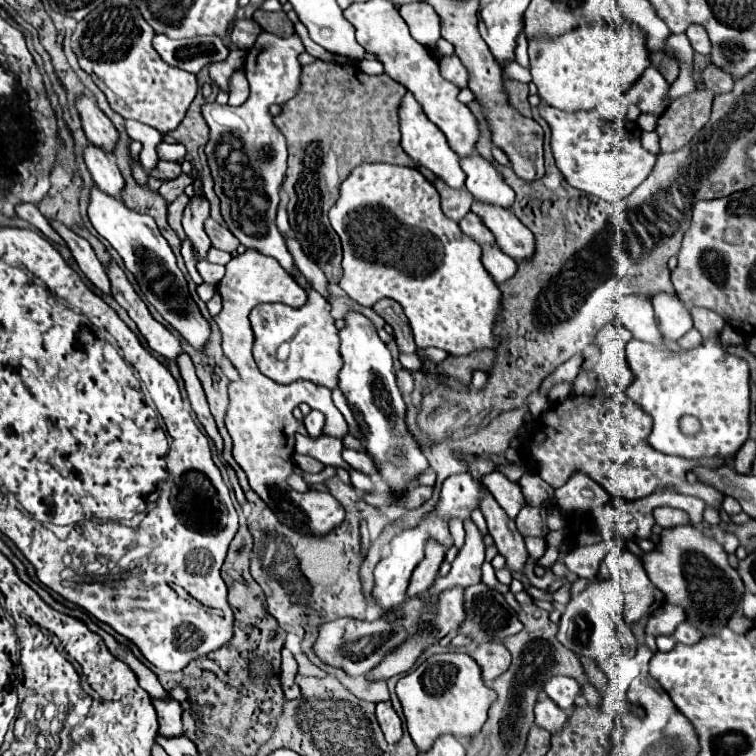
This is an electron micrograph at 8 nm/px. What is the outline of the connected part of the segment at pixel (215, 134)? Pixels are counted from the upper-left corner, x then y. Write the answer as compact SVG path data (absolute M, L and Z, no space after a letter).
M263 31L245 57L245 75L251 87L249 99L241 107L219 103L203 105L203 117L211 129L205 155L215 179L215 193L221 199L221 215L229 231L247 249L255 249L277 259L289 275L293 275L297 267L287 249L285 237L275 225L279 187L287 169L287 145L283 133L273 125L269 105L285 103L283 99L291 99L297 93L301 77L297 55L301 51L305 51L305 47L299 35L283 39Z

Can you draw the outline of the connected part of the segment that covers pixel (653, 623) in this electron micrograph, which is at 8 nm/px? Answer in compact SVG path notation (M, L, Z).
M665 603L663 607L659 607L647 621L647 627L645 627L645 645L655 653L657 647L655 647L655 639L659 635L671 635L675 631L675 627L679 623L685 621L685 611L683 607L677 607L677 605L671 605L671 603Z

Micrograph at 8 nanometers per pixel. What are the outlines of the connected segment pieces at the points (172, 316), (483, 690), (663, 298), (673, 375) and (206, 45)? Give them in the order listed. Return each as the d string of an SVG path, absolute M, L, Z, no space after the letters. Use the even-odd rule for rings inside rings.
M97 185L91 187L87 215L89 215L89 221L93 223L95 231L111 243L111 247L125 261L125 267L135 275L149 305L153 305L161 313L161 317L171 327L175 327L195 349L203 349L203 345L209 339L209 323L201 317L197 305L193 303L193 299L187 291L185 277L175 263L175 255L173 255L169 243L159 233L153 219L149 215L129 209L119 197L111 197L111 195L103 193Z
M461 651L427 657L411 673L397 681L395 691L403 707L407 731L419 751L427 751L427 747L433 745L433 739L445 733L461 737L477 735L487 719L491 703L497 699L497 693L483 683L479 665Z
M657 293L653 299L653 309L655 309L655 321L661 331L661 335L669 341L681 339L689 329L691 329L691 315L685 309L685 305L669 293Z
M631 339L627 343L627 361L631 371L635 373L635 381L627 387L627 395L639 403L653 417L653 431L647 443L667 455L677 455L683 459L699 459L699 457L729 457L737 453L737 449L749 437L749 365L741 357L727 353L721 343L713 339L703 339L699 347L693 351L661 351L655 345ZM683 415L693 415L701 421L699 435L683 435L679 429L679 419Z
M155 35L153 49L165 59L167 65L199 73L209 61L225 61L229 49L217 37L195 37L195 39L169 39L165 35Z

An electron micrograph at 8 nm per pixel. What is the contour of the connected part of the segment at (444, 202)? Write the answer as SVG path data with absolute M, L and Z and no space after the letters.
M433 179L433 187L439 191L441 195L441 209L443 213L453 219L459 221L463 219L469 211L471 211L471 193L469 191L459 191L459 189L451 189L447 187L441 179Z

